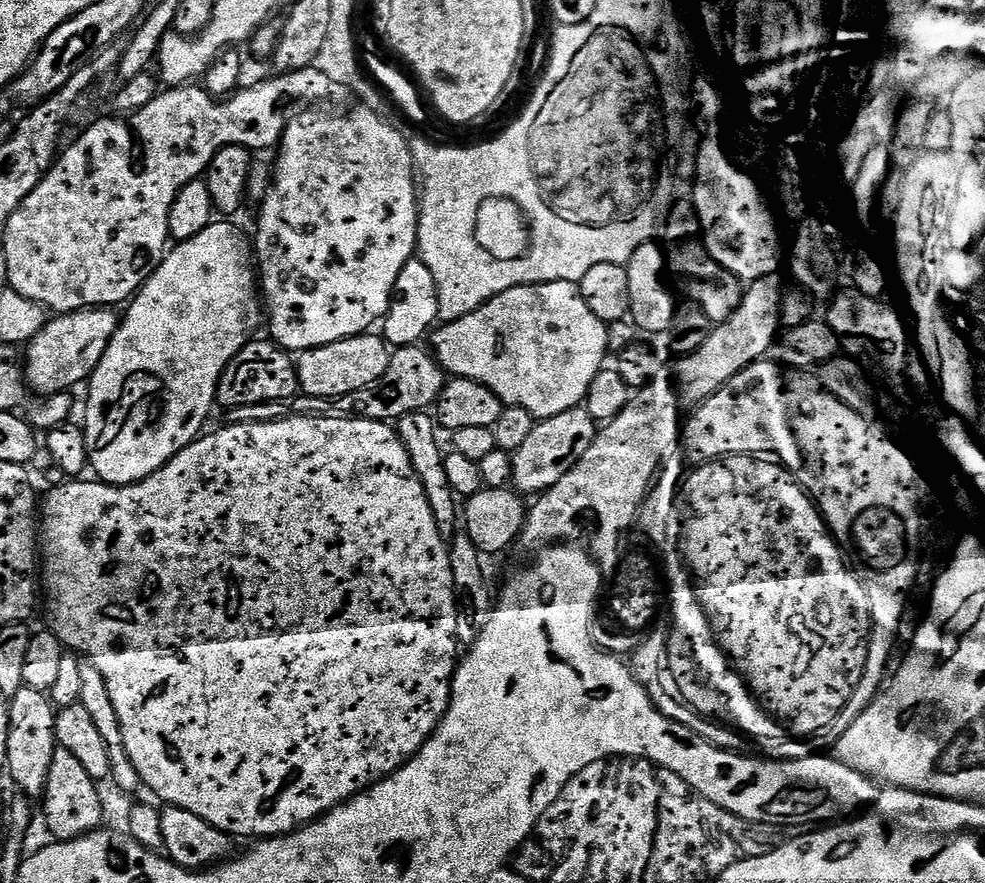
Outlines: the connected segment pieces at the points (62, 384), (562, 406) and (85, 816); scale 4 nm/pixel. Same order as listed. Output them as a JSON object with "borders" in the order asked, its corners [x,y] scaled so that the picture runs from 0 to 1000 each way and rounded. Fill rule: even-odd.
{"borders":[[[[113,348],[84,349],[81,353],[67,353],[50,361],[49,368],[28,388],[28,413],[23,413],[22,425],[27,438],[37,444],[42,444],[42,450],[54,448],[57,444],[68,444],[76,441],[76,435],[84,436],[92,426],[93,420],[104,410],[104,401],[108,401],[108,392],[112,392],[112,383],[116,383],[118,370],[123,365],[121,357],[117,358]]],[[[568,317],[557,322],[531,322],[514,328],[494,340],[485,351],[448,366],[438,377],[437,386],[443,398],[442,411],[456,427],[480,430],[501,444],[509,459],[534,464],[541,477],[547,478],[592,459],[599,433],[614,416],[617,374],[618,368],[599,356],[599,349],[589,336],[588,325],[582,318]]],[[[57,846],[55,858],[51,858],[51,874],[45,890],[45,933],[53,941],[52,950],[60,954],[62,951],[77,951],[80,947],[88,947],[96,942],[105,934],[105,922],[101,913],[98,901],[98,884],[83,872],[83,865],[75,854],[69,849]]]]}

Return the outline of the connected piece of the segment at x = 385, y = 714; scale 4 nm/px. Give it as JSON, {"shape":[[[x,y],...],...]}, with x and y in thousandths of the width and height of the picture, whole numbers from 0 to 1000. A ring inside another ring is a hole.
{"shape":[[[293,469],[293,471],[291,471],[291,473],[289,473],[289,476],[279,476],[279,477],[278,477],[278,478],[262,478],[262,479],[261,479],[261,480],[234,480],[234,479],[230,479],[230,480],[229,480],[229,481],[227,481],[227,484],[225,484],[225,485],[223,485],[223,486],[222,486],[222,487],[221,487],[221,489],[220,489],[220,490],[219,490],[219,492],[213,492],[213,493],[212,493],[212,494],[206,494],[206,493],[204,493],[204,494],[203,494],[203,495],[202,495],[202,496],[200,496],[200,497],[199,497],[199,499],[197,499],[197,502],[196,502],[196,503],[194,503],[194,504],[193,504],[193,505],[189,505],[189,506],[188,506],[188,507],[187,507],[187,508],[186,508],[186,510],[184,510],[184,512],[183,512],[183,513],[182,513],[182,514],[181,514],[181,515],[179,515],[179,516],[178,516],[178,518],[177,518],[177,519],[173,519],[173,523],[169,523],[169,524],[168,524],[168,525],[165,525],[165,527],[164,527],[164,528],[163,528],[163,530],[162,530],[162,531],[160,531],[160,532],[159,532],[159,535],[157,535],[157,536],[156,536],[156,537],[152,537],[152,538],[151,538],[151,539],[149,539],[149,541],[147,541],[147,544],[141,544],[141,545],[140,545],[140,546],[139,546],[139,548],[123,548],[123,549],[121,549],[121,550],[115,550],[115,549],[112,549],[112,548],[107,548],[107,547],[105,547],[105,546],[92,546],[92,547],[93,547],[93,548],[84,548],[84,546],[85,546],[85,544],[84,544],[84,542],[81,542],[81,541],[77,541],[77,542],[74,542],[74,544],[73,544],[73,545],[72,545],[72,546],[66,546],[66,547],[63,547],[63,548],[58,548],[58,549],[56,549],[56,552],[54,552],[54,553],[53,553],[53,554],[52,554],[52,555],[53,555],[53,556],[54,556],[54,557],[53,557],[53,558],[51,558],[51,559],[50,559],[50,562],[49,562],[49,563],[47,563],[47,564],[46,564],[46,566],[45,566],[45,563],[44,563],[44,566],[43,566],[43,574],[42,574],[42,575],[41,575],[41,576],[40,576],[40,580],[39,580],[39,648],[40,648],[40,651],[41,651],[41,652],[42,652],[42,653],[43,653],[43,675],[44,675],[44,678],[45,678],[45,675],[46,675],[46,677],[47,677],[47,678],[49,678],[49,702],[50,702],[50,704],[51,704],[51,706],[53,706],[53,707],[50,707],[50,708],[51,708],[51,713],[52,713],[52,715],[53,715],[53,717],[55,717],[55,719],[56,719],[56,720],[58,720],[58,721],[59,721],[59,723],[60,723],[60,724],[61,724],[61,728],[62,728],[62,729],[64,729],[64,730],[65,730],[65,733],[66,733],[66,735],[69,735],[69,736],[72,736],[72,737],[73,737],[73,738],[74,738],[74,740],[77,740],[77,741],[80,741],[80,742],[81,742],[81,743],[82,743],[82,744],[84,744],[84,746],[85,746],[85,747],[86,747],[86,749],[88,749],[88,751],[90,751],[90,752],[94,752],[94,753],[95,753],[95,755],[97,755],[97,757],[98,757],[98,759],[99,759],[99,762],[101,762],[101,763],[104,763],[104,768],[105,768],[105,769],[106,769],[106,770],[107,770],[107,772],[108,772],[108,781],[110,781],[110,783],[111,783],[111,788],[112,788],[112,794],[113,794],[113,795],[115,795],[115,800],[116,800],[116,805],[117,805],[117,807],[118,807],[118,809],[119,809],[119,813],[120,813],[120,818],[121,818],[121,819],[122,819],[122,824],[123,824],[123,831],[124,831],[124,840],[125,840],[125,841],[126,841],[126,845],[127,845],[127,852],[128,852],[128,854],[129,854],[129,855],[130,855],[130,856],[131,856],[131,861],[132,861],[132,863],[134,863],[134,864],[135,864],[135,867],[136,867],[136,872],[138,872],[138,873],[139,873],[139,877],[140,877],[140,879],[141,879],[141,887],[142,887],[142,888],[143,888],[143,889],[145,889],[145,891],[146,891],[146,892],[147,892],[147,890],[148,890],[148,891],[150,891],[150,892],[151,892],[151,895],[152,895],[152,896],[154,896],[154,897],[155,897],[155,899],[156,899],[156,900],[158,900],[158,901],[159,901],[159,904],[160,904],[160,905],[162,905],[162,906],[168,906],[168,907],[166,907],[166,908],[165,908],[165,909],[166,909],[166,911],[168,911],[168,912],[171,912],[171,913],[174,913],[174,914],[177,914],[177,915],[184,915],[184,916],[185,916],[185,917],[189,917],[189,918],[190,918],[190,920],[192,920],[192,921],[193,921],[193,922],[201,922],[201,926],[205,926],[205,928],[206,928],[206,929],[208,929],[208,931],[210,931],[210,932],[211,932],[211,933],[212,933],[212,934],[213,934],[213,935],[217,935],[217,937],[218,937],[218,938],[220,938],[220,939],[221,939],[221,941],[222,941],[222,942],[230,942],[230,943],[231,943],[231,946],[232,946],[232,947],[235,947],[235,948],[237,948],[237,949],[243,949],[243,947],[260,947],[260,948],[256,948],[256,949],[271,949],[271,948],[273,948],[273,947],[291,947],[291,946],[292,946],[292,943],[293,943],[293,942],[299,942],[299,941],[301,941],[301,939],[303,939],[303,938],[307,938],[307,937],[309,937],[309,934],[311,934],[311,933],[315,933],[315,932],[317,932],[317,930],[319,930],[319,929],[321,929],[321,928],[323,928],[323,925],[324,925],[324,924],[329,924],[329,923],[330,923],[330,922],[332,922],[332,921],[333,921],[333,920],[335,920],[335,918],[337,918],[337,916],[339,916],[339,915],[341,915],[341,914],[343,914],[343,912],[345,912],[345,911],[350,911],[350,909],[351,909],[351,907],[352,907],[352,906],[357,906],[357,905],[358,905],[358,904],[359,904],[359,903],[360,903],[360,901],[361,901],[361,900],[363,900],[363,898],[365,898],[365,897],[373,897],[373,896],[374,896],[374,894],[375,894],[375,892],[377,892],[377,891],[378,891],[378,889],[379,889],[379,888],[382,888],[382,887],[383,887],[383,886],[385,886],[385,883],[390,883],[390,882],[392,882],[392,881],[393,881],[393,879],[399,879],[399,878],[400,878],[400,875],[402,875],[402,874],[403,874],[403,872],[404,872],[404,871],[405,871],[405,870],[406,870],[406,869],[408,869],[408,867],[409,867],[409,865],[411,865],[411,863],[413,863],[413,862],[414,862],[414,860],[415,860],[415,858],[417,858],[417,856],[418,856],[418,855],[419,855],[419,854],[420,854],[420,853],[421,853],[421,852],[422,852],[422,851],[424,851],[424,848],[425,848],[425,847],[427,847],[427,845],[428,845],[428,844],[430,844],[430,843],[431,843],[431,841],[432,841],[432,840],[434,840],[434,838],[435,838],[435,835],[436,835],[436,834],[438,834],[438,831],[439,831],[439,829],[440,829],[440,828],[441,828],[441,827],[442,827],[442,826],[443,826],[443,823],[444,823],[444,821],[446,821],[446,820],[447,820],[447,814],[448,814],[448,813],[449,813],[449,812],[451,812],[451,805],[452,805],[452,803],[453,803],[453,802],[454,802],[454,798],[455,798],[455,794],[456,794],[456,792],[457,792],[457,787],[458,787],[458,775],[459,775],[459,763],[460,763],[460,761],[461,761],[461,760],[462,760],[462,758],[463,758],[463,753],[464,753],[464,751],[465,751],[465,730],[464,730],[464,727],[463,727],[463,725],[462,725],[462,723],[461,723],[461,721],[459,721],[459,704],[458,704],[458,701],[457,701],[457,693],[456,693],[456,690],[455,690],[455,689],[454,689],[454,687],[453,687],[453,657],[452,657],[452,653],[451,653],[451,657],[450,657],[450,655],[449,655],[449,653],[447,653],[447,643],[446,643],[446,641],[445,641],[445,640],[443,640],[443,606],[445,606],[445,599],[444,599],[444,597],[443,597],[443,590],[442,590],[442,589],[440,589],[440,587],[439,587],[439,576],[438,576],[438,575],[436,575],[436,573],[435,573],[435,563],[434,563],[434,562],[431,562],[431,559],[430,559],[430,555],[429,555],[429,552],[427,552],[427,549],[426,549],[426,548],[425,548],[425,547],[423,547],[423,545],[422,545],[422,544],[421,544],[421,542],[420,542],[420,536],[419,536],[419,533],[418,533],[418,531],[417,531],[417,529],[416,529],[416,527],[415,527],[415,524],[414,524],[414,515],[413,515],[413,514],[412,514],[412,510],[411,510],[411,508],[410,508],[410,506],[409,506],[409,505],[408,505],[408,501],[407,501],[407,499],[406,499],[406,495],[405,495],[405,493],[404,493],[404,489],[403,489],[403,486],[402,486],[402,485],[401,485],[401,484],[399,484],[399,481],[398,481],[398,480],[397,480],[397,479],[394,479],[394,478],[391,478],[391,477],[389,477],[389,476],[362,476],[362,475],[360,475],[360,473],[358,473],[358,475],[356,475],[356,476],[348,476],[348,475],[347,475],[347,473],[311,473],[311,472],[310,472],[310,471],[297,471],[297,470],[295,470],[295,469]]]}

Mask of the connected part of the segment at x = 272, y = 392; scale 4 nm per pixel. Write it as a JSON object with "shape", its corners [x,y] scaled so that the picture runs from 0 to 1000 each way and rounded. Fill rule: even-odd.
{"shape":[[[257,384],[225,419],[219,437],[219,458],[224,463],[258,460],[279,453],[295,453],[302,447],[301,413],[297,404],[275,384]]]}

